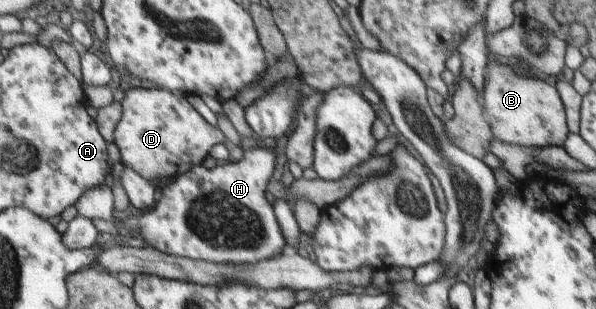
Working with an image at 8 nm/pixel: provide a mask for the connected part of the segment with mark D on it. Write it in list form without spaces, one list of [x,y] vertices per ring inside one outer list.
[[[134,88],[130,89],[126,93],[126,98],[123,100],[125,105],[125,115],[117,128],[116,142],[123,154],[123,164],[126,167],[131,167],[133,171],[136,171],[149,179],[149,181],[155,181],[157,187],[164,188],[169,183],[165,183],[165,179],[176,179],[180,175],[187,173],[192,169],[193,165],[203,164],[203,159],[207,157],[209,149],[217,143],[225,143],[227,140],[223,131],[219,129],[219,126],[209,125],[191,105],[185,97],[181,95],[175,95],[172,91],[162,89],[142,89]]]

